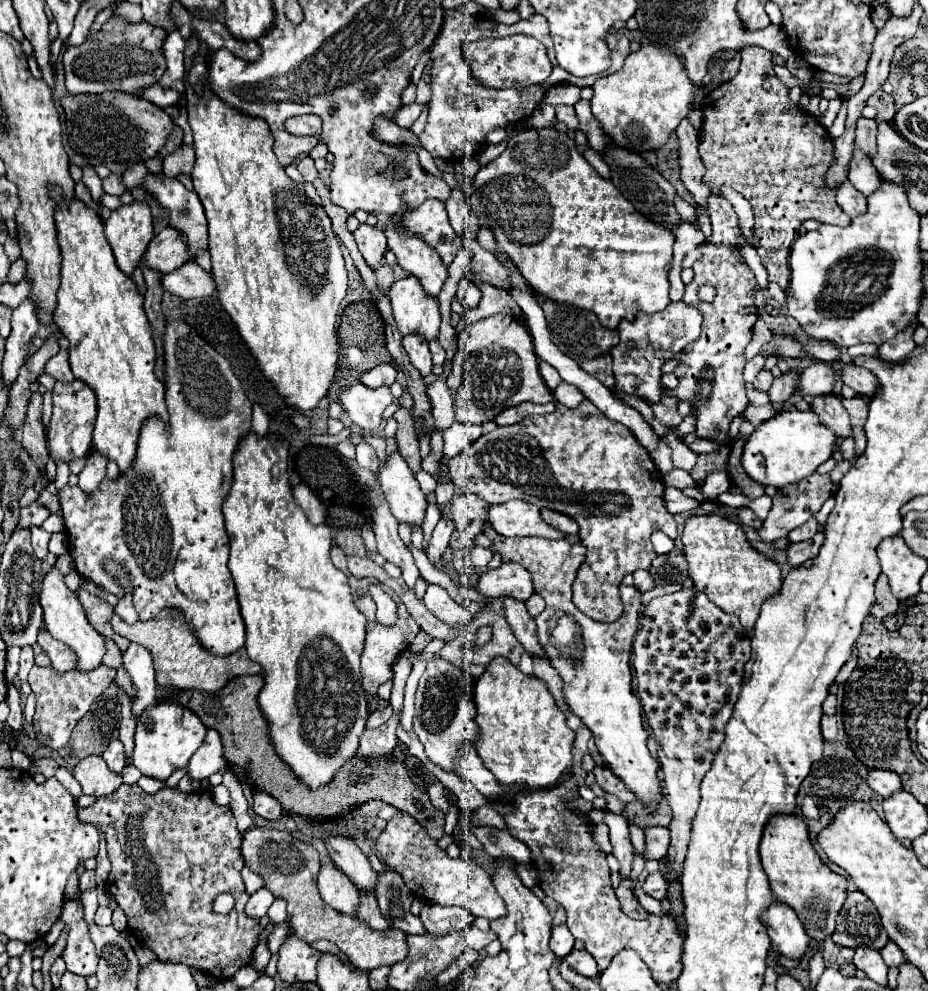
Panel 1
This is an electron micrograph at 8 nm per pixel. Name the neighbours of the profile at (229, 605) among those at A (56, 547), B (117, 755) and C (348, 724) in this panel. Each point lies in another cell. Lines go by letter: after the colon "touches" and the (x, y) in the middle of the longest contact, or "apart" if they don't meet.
A: touches (67, 543)
B: apart
C: touches (228, 541)

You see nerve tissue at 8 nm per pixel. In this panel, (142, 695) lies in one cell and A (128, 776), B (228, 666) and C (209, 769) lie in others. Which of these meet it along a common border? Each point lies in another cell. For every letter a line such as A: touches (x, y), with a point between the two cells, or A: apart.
A: apart
B: touches (151, 658)
C: apart

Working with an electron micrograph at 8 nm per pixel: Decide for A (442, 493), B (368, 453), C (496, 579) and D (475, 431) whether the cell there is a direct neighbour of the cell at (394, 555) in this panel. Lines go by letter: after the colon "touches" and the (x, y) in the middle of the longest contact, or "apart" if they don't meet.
A: apart
B: touches (362, 467)
C: apart
D: apart

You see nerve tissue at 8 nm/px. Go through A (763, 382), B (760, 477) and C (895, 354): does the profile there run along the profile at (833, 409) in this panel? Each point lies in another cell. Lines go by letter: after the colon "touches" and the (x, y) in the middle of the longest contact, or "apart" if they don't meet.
A: apart
B: touches (823, 423)
C: apart

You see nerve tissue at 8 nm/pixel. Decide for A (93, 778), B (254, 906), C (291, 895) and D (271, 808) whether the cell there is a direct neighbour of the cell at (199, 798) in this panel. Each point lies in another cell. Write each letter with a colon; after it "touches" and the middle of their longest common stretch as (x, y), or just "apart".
A: touches (111, 793)
B: touches (246, 912)
C: touches (240, 851)
D: apart

